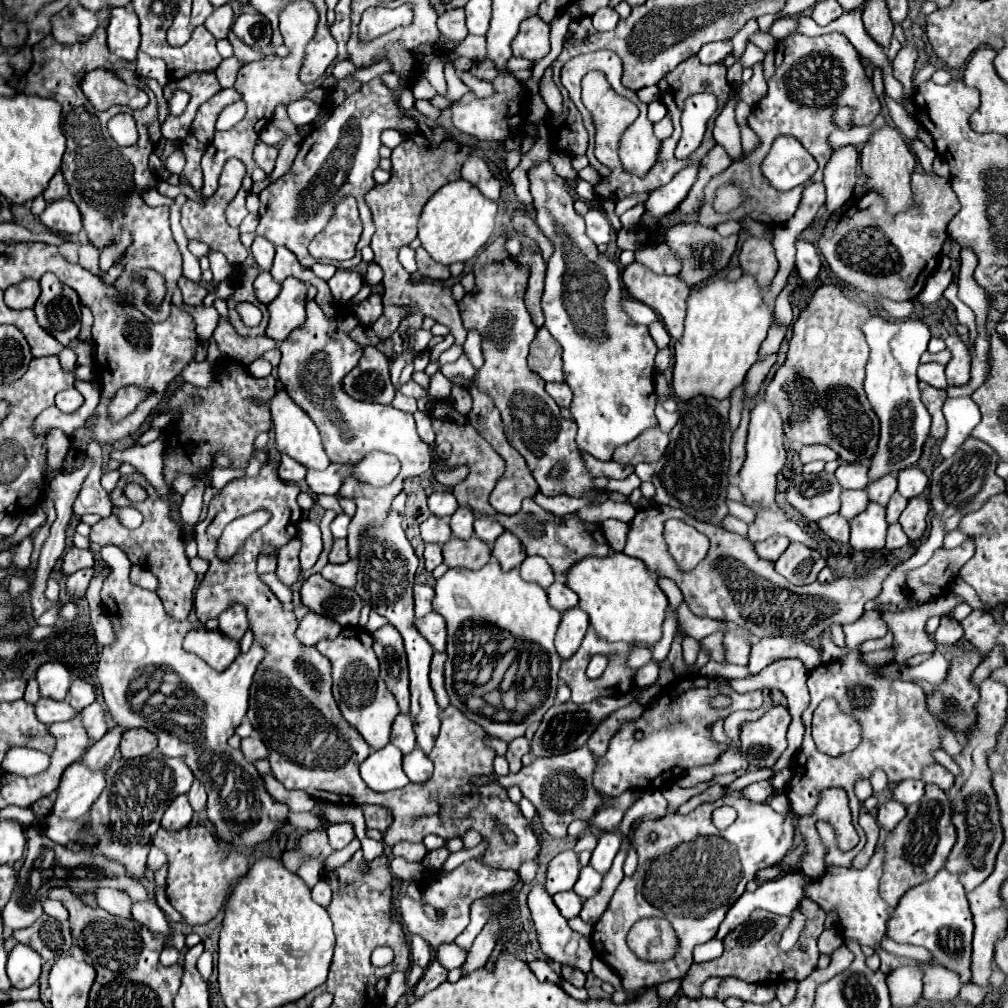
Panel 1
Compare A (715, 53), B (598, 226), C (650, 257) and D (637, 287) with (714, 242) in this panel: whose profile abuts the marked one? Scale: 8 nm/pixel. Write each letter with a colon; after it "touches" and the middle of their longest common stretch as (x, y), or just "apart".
A: apart
B: apart
C: touches (674, 257)
D: touches (684, 283)

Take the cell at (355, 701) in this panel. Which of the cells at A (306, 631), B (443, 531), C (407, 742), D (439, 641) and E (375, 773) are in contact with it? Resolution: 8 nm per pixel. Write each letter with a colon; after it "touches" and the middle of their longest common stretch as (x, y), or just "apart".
A: touches (329, 639)
B: apart
C: touches (391, 727)
D: apart
E: touches (380, 748)

